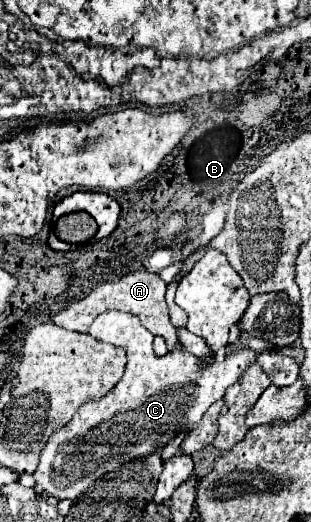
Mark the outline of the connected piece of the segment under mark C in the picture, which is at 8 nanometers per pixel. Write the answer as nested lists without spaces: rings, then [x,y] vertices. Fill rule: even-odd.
[[[119,310],[99,314],[89,326],[89,334],[95,340],[125,348],[127,366],[121,382],[101,402],[83,404],[69,424],[49,436],[41,450],[33,478],[47,496],[57,500],[75,500],[109,470],[165,446],[181,430],[191,430],[205,410],[221,400],[225,390],[255,362],[251,348],[239,348],[207,368],[199,368],[199,358],[187,350],[173,350],[159,358],[151,348],[151,332],[137,316]]]

